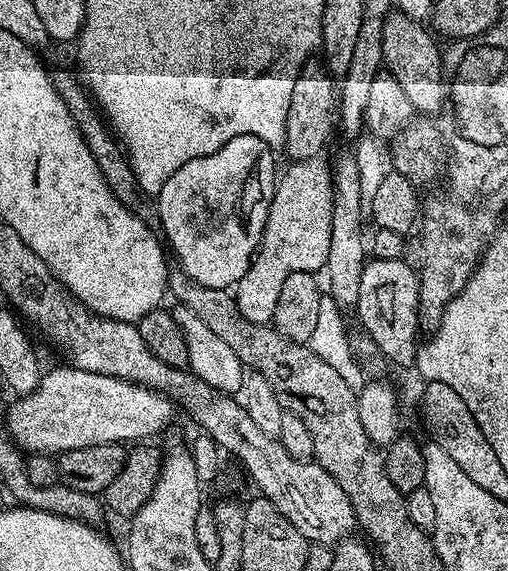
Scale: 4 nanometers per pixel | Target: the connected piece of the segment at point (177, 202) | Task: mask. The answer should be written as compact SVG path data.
M235 136L227 140L227 144L219 148L219 152L187 160L187 164L183 164L183 168L179 168L179 172L175 172L175 176L171 176L155 195L157 214L165 229L164 241L167 246L169 241L168 249L177 253L177 258L181 261L178 262L180 269L184 270L186 276L207 288L229 290L248 272L261 249L264 228L268 223L268 210L279 179L279 168L277 170L273 154L274 147L268 146L259 136Z

